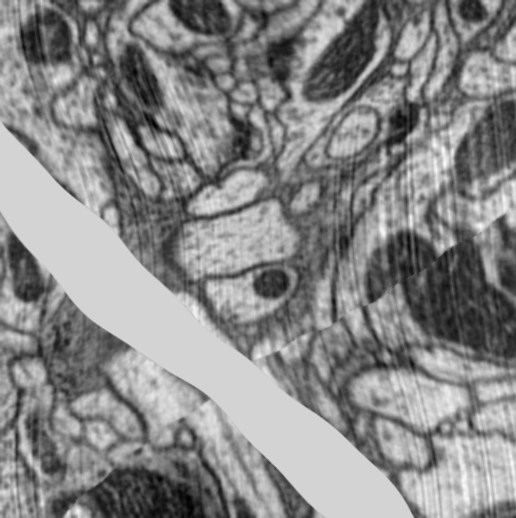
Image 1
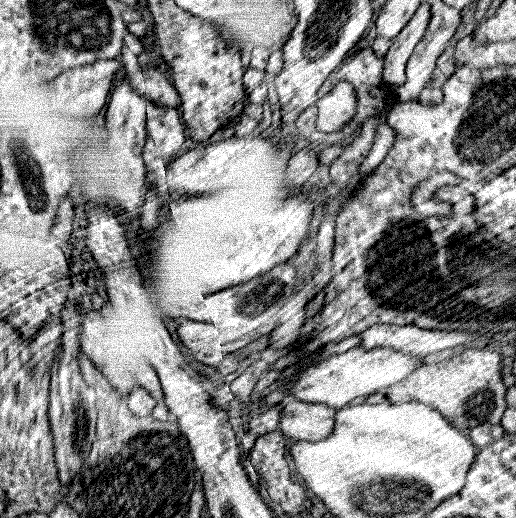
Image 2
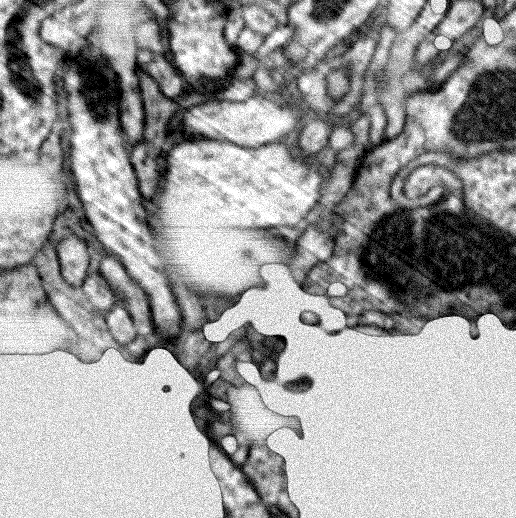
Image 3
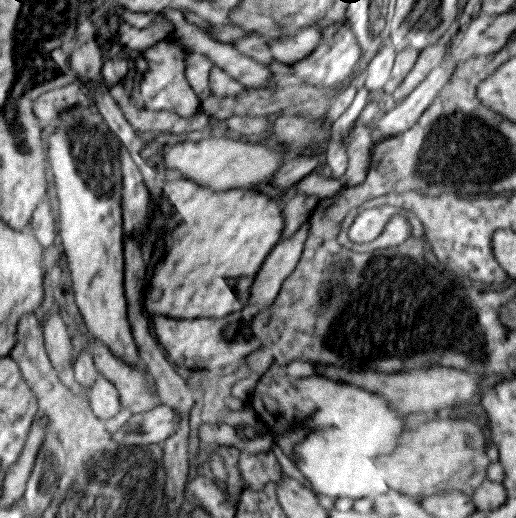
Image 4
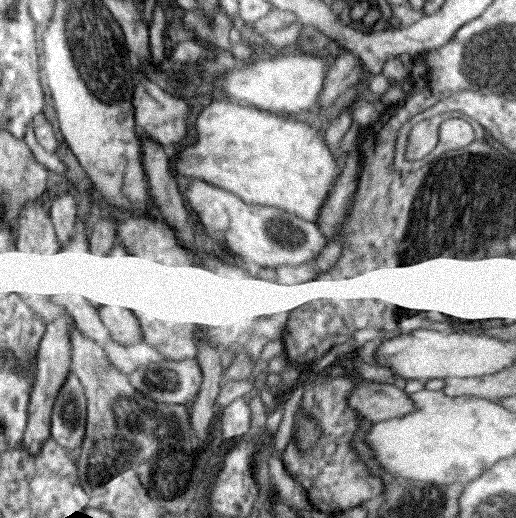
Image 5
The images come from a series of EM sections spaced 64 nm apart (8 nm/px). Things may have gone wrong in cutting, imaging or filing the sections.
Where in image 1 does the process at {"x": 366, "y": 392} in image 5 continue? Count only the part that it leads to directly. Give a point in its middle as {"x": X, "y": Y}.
{"x": 397, "y": 443}

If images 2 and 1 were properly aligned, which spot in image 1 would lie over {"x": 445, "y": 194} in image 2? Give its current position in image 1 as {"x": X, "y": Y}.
{"x": 449, "y": 207}

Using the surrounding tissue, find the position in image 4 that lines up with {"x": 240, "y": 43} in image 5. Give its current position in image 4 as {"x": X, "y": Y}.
{"x": 208, "y": 118}

